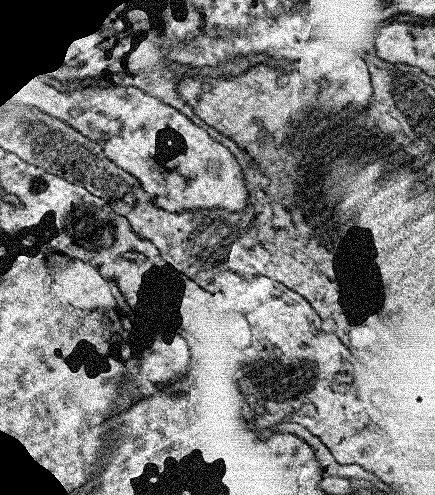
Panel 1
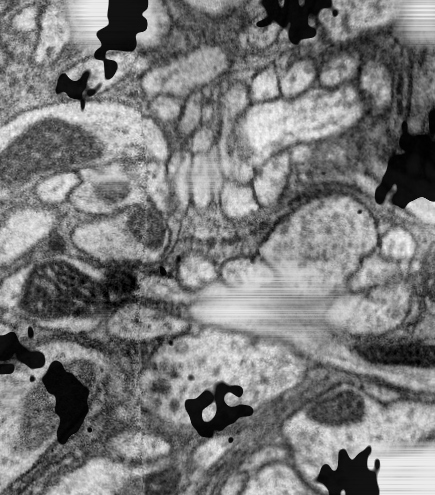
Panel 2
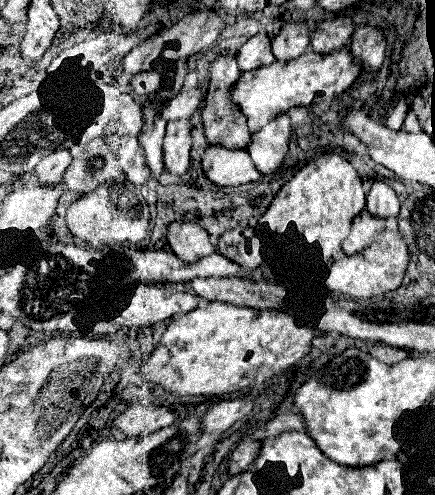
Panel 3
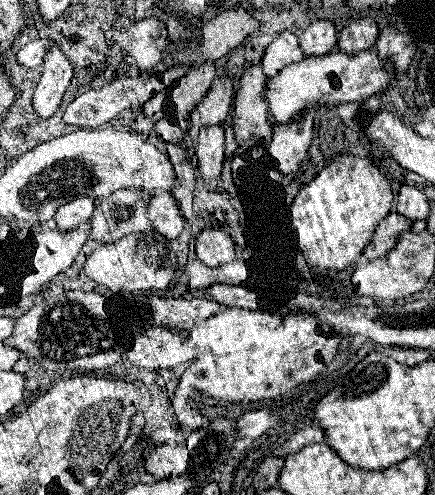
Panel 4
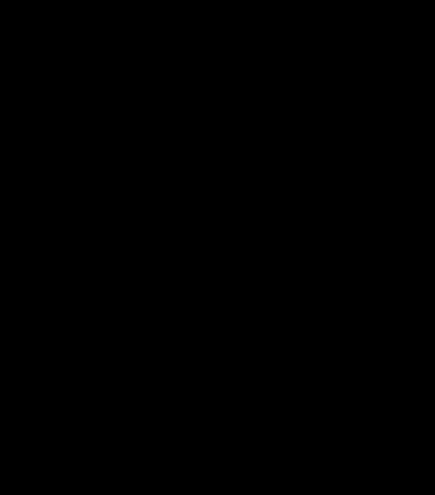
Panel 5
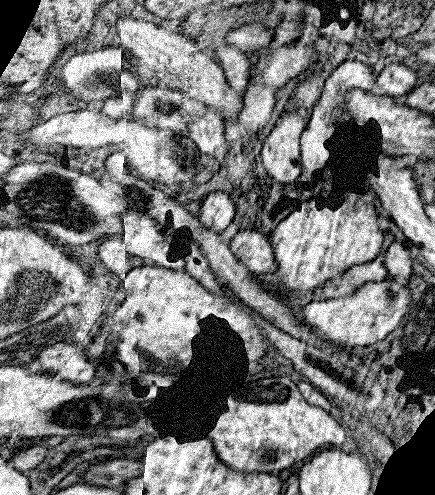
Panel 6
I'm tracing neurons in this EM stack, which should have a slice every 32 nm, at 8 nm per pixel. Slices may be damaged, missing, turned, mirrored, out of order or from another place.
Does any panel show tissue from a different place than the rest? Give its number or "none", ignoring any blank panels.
1

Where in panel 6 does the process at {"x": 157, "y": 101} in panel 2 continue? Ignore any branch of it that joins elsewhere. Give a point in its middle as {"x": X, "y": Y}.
{"x": 252, "y": 39}

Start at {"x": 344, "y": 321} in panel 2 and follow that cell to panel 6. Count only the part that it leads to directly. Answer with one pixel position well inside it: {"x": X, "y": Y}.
{"x": 367, "y": 318}

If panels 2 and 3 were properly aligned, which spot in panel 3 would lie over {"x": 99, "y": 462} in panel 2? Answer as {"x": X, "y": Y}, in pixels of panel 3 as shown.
{"x": 105, "y": 448}

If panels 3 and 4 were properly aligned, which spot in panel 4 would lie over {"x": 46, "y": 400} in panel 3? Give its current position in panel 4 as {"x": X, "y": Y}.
{"x": 72, "y": 446}

